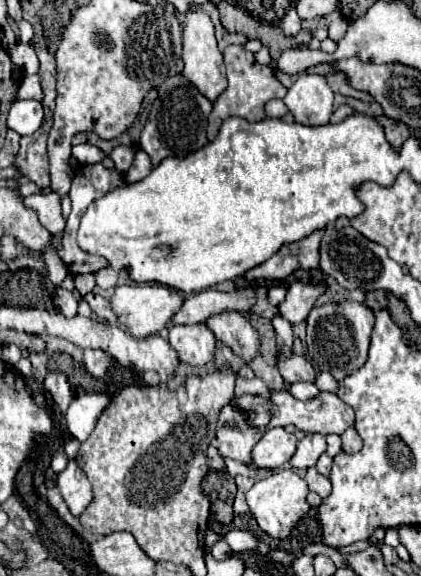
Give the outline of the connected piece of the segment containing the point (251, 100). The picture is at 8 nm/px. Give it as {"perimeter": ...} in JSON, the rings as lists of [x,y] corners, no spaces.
{"perimeter":[[[231,44],[223,50],[223,58],[225,58],[225,68],[227,68],[227,88],[225,92],[215,100],[213,110],[207,118],[207,140],[213,140],[221,122],[231,118],[231,116],[239,116],[245,118],[249,122],[259,122],[265,118],[265,102],[271,98],[283,98],[287,94],[287,88],[273,76],[273,68],[271,66],[261,66],[255,60],[255,54],[245,50],[241,44]]]}

